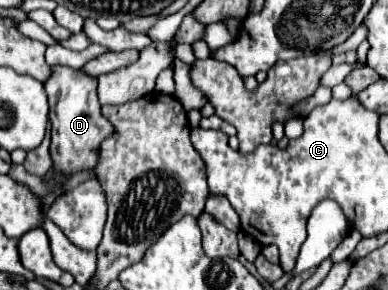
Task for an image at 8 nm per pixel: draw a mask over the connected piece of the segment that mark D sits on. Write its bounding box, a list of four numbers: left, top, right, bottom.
[44,66,114,176]

